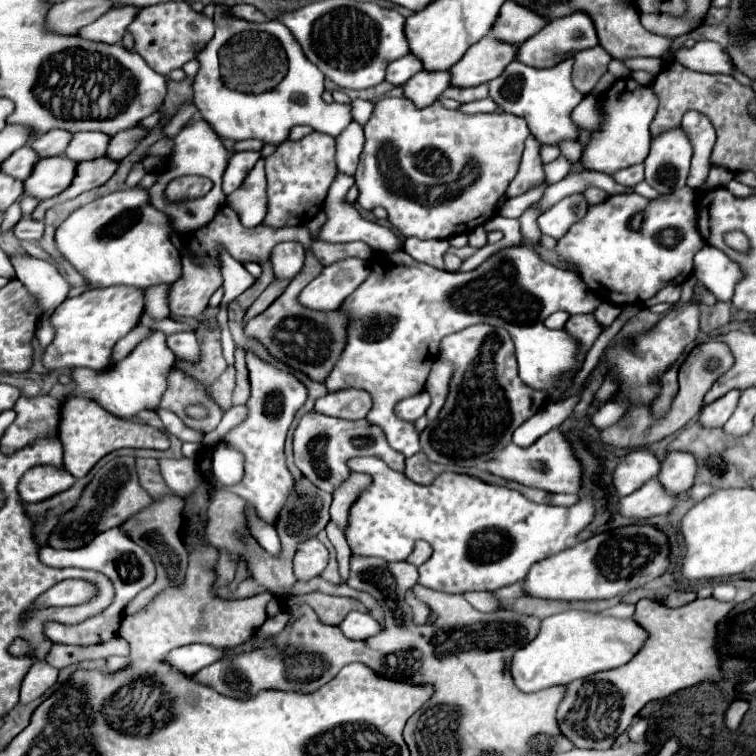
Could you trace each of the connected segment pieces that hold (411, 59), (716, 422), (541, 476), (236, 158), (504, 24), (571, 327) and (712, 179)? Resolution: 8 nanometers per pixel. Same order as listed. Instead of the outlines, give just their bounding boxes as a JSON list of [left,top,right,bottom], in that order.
[[386,52,422,86],[698,390,740,428],[486,430,582,494],[222,152,260,194],[488,2,548,44],[564,314,602,350],[706,166,734,188]]

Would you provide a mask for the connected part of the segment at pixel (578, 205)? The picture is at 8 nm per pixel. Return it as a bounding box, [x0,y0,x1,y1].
[538,194,590,240]

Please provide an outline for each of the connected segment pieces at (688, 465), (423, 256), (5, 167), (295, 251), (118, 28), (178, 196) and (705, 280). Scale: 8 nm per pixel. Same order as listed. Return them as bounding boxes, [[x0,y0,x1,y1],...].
[[658,452,698,494],[404,238,450,268],[2,144,40,180],[272,242,304,278],[78,8,140,44],[166,176,212,200],[694,246,742,302]]

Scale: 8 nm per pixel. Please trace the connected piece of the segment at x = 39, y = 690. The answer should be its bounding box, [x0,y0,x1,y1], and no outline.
[20,660,58,704]

